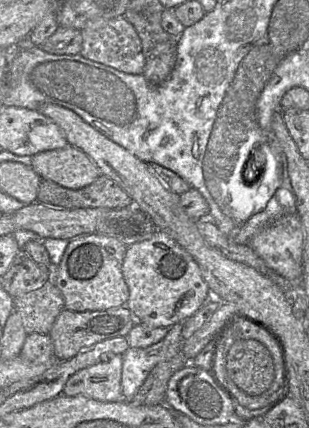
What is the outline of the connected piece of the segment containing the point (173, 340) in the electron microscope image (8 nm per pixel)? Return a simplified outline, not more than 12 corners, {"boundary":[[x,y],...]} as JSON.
{"boundary":[[182,323],[146,348],[122,354],[126,400],[160,362],[181,353]]}

